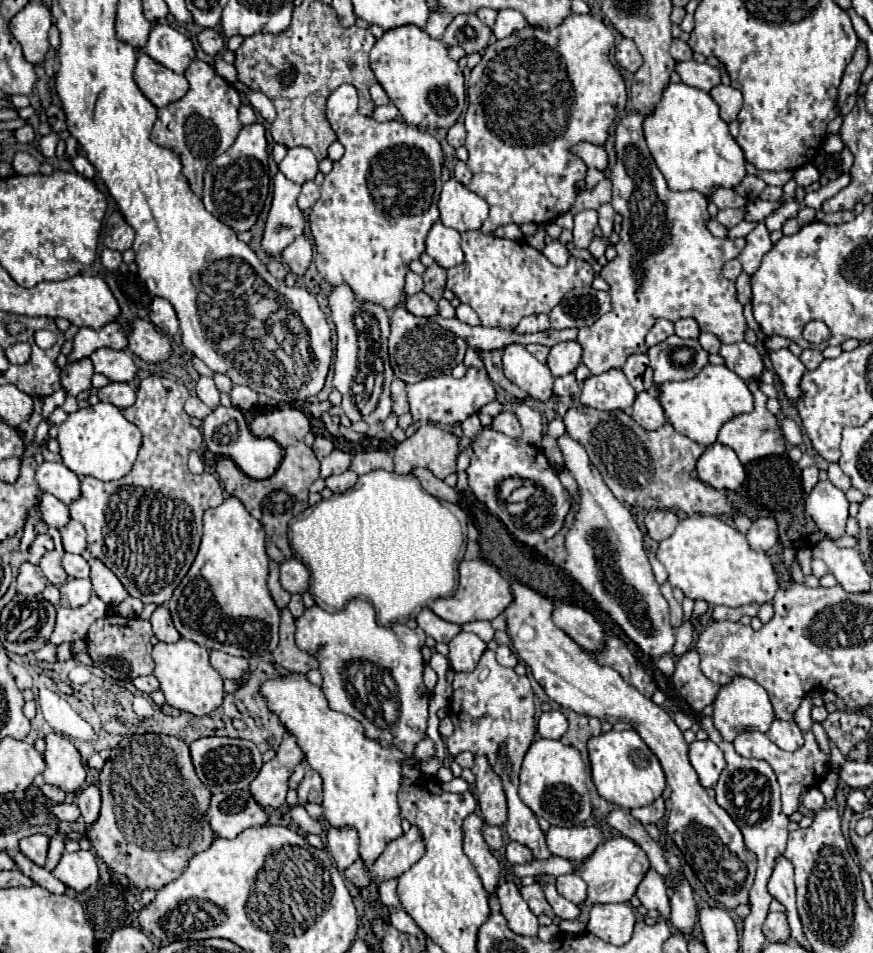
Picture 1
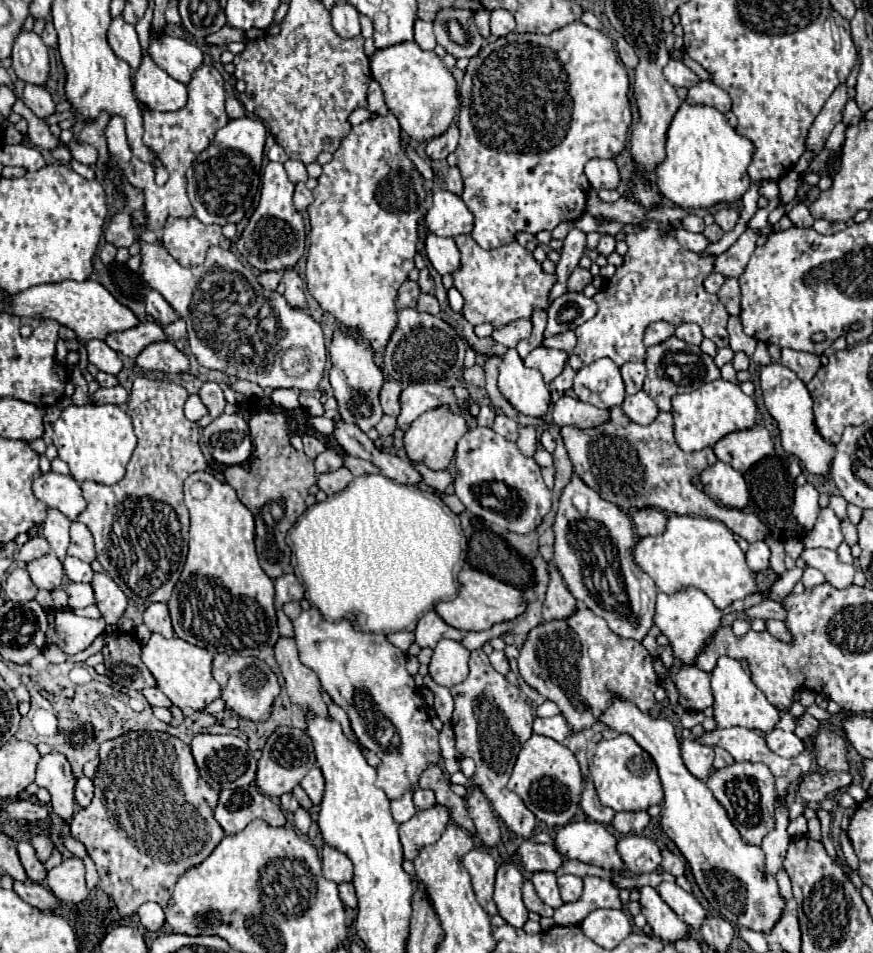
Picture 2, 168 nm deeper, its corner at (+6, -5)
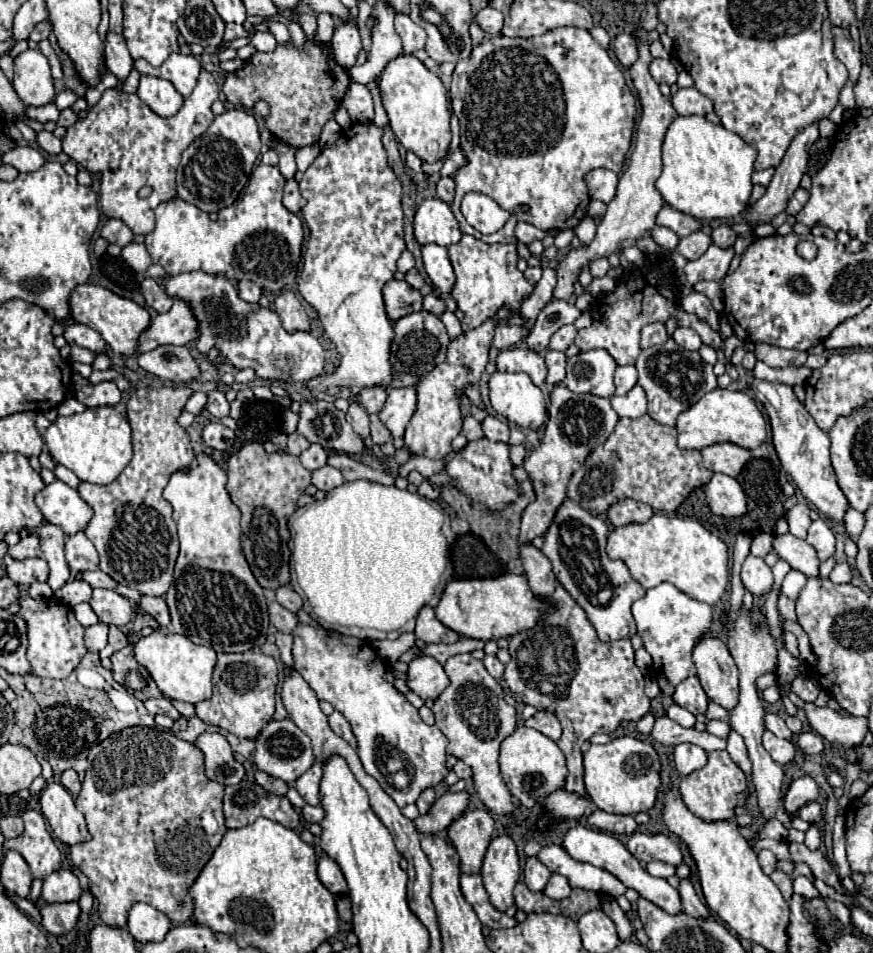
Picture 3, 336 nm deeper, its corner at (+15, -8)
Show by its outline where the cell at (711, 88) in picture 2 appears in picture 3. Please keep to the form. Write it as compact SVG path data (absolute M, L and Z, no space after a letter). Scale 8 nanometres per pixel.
M695 87L679 89L671 97L671 103L679 115L707 115L713 111L713 101L699 93Z

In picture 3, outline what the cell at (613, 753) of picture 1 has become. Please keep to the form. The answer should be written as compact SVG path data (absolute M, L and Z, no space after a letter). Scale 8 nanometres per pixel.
M617 737L607 745L591 745L583 755L585 763L585 789L589 799L605 813L637 815L655 805L661 785L661 763L657 751L639 739Z

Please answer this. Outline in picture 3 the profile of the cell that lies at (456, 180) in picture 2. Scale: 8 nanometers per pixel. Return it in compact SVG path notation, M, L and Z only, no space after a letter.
M441 177L437 183L437 197L445 203L451 203L455 197L455 183L451 177Z

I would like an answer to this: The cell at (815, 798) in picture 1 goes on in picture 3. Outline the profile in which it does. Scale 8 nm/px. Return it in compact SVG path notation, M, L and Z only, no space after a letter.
M769 821L763 827L763 831L759 833L759 837L771 837L771 839L787 839L787 835L789 835L789 831L781 821L773 821L773 823Z

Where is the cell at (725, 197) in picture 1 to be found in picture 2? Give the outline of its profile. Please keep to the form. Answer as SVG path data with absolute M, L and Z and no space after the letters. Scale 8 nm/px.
M722 208L722 210L718 210L716 212L716 224L724 230L724 232L730 232L730 230L734 230L734 226L736 226L736 222L738 222L738 210L736 208Z

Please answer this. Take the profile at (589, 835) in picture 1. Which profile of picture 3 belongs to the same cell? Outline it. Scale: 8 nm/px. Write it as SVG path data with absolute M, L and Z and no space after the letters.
M575 825L573 829L569 829L563 837L563 849L577 861L583 861L583 863L591 863L599 869L605 869L609 871L611 875L615 875L625 887L631 887L635 889L643 899L655 903L657 907L661 907L663 911L667 911L669 915L677 915L681 913L681 897L679 897L679 891L673 889L665 879L659 879L659 877L651 877L643 867L641 863L625 849L625 845L615 839L613 835L605 833L605 831L597 831L597 829L587 829L583 825Z

